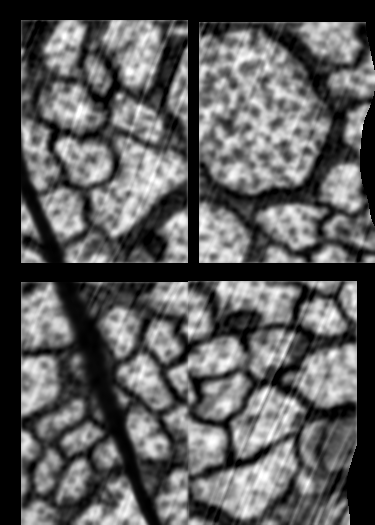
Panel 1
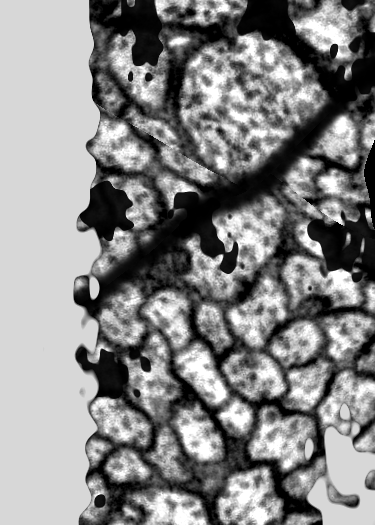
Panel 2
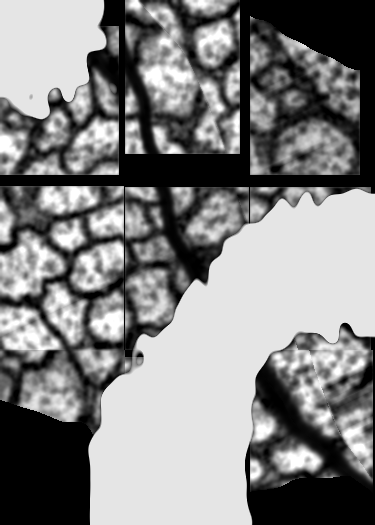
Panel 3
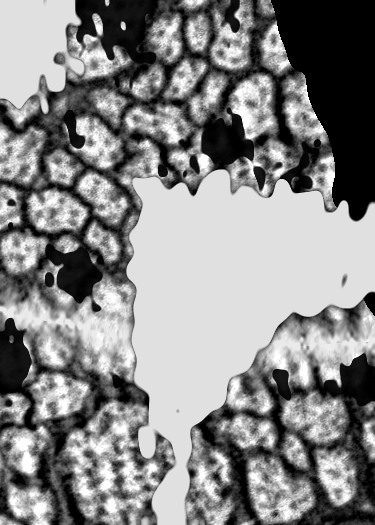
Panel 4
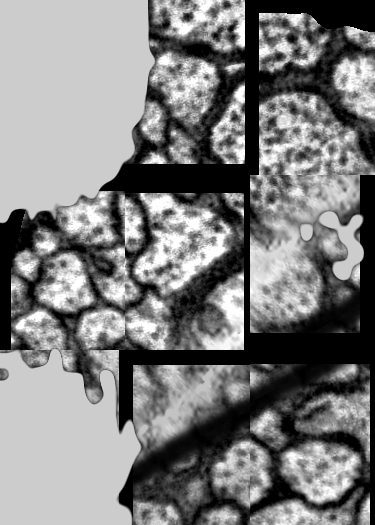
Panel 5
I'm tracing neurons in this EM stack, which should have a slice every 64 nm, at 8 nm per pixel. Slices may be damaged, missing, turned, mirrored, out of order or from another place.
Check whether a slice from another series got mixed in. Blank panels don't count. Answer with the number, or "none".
none

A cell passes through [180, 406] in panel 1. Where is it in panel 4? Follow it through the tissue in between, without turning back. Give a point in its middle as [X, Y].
[60, 168]

